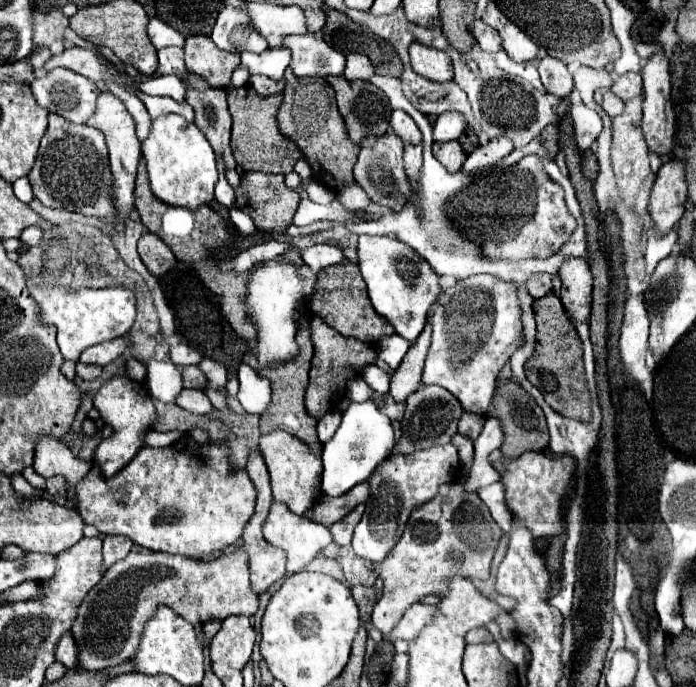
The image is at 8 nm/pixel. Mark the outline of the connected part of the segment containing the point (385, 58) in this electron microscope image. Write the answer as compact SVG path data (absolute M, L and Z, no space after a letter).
M326 9L326 17L328 17L326 27L322 31L324 31L324 41L330 43L330 47L342 51L344 55L352 51L368 55L376 71L382 75L392 75L392 77L402 75L402 61L386 39L382 41L378 35L354 23L340 11Z

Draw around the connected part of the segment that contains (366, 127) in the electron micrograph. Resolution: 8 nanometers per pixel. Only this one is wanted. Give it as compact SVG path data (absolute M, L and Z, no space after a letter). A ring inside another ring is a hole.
M332 75L328 79L328 83L336 91L338 109L346 121L348 135L350 135L350 139L354 139L354 143L360 143L366 135L384 135L388 131L392 107L386 99L386 95L382 91L378 91L378 87L374 87L368 81L348 81L346 77L332 77Z

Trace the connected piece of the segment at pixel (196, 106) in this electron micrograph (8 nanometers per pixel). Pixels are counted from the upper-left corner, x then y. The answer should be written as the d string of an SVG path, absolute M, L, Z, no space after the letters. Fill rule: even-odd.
M188 73L186 79L186 103L196 111L194 123L206 135L216 155L222 155L226 169L234 169L236 161L230 149L232 119L226 105L226 89L210 87L200 75Z

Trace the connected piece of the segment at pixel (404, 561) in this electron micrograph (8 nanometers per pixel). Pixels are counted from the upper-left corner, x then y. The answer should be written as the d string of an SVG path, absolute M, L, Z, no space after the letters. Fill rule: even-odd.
M458 481L442 485L434 499L412 511L392 553L384 563L376 565L376 573L384 579L384 591L372 611L372 625L388 637L410 605L420 603L426 595L444 593L450 577L488 579L500 537L502 529L476 493L464 491L464 485Z

